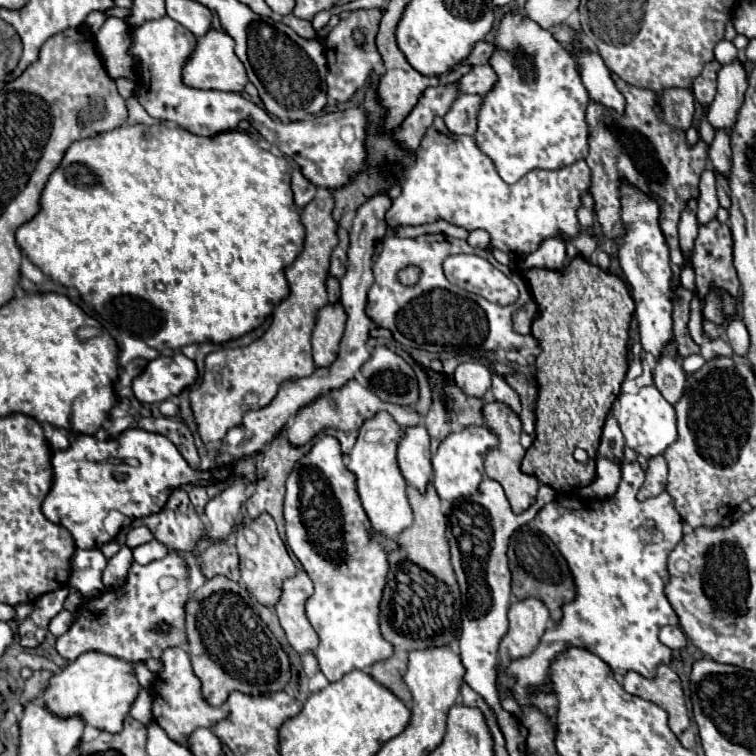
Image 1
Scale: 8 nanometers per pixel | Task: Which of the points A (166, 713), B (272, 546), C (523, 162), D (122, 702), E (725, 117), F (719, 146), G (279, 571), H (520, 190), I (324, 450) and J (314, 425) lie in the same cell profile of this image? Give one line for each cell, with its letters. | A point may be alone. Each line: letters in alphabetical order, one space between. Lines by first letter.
A
B G
C
D
E
F
H
I
J

